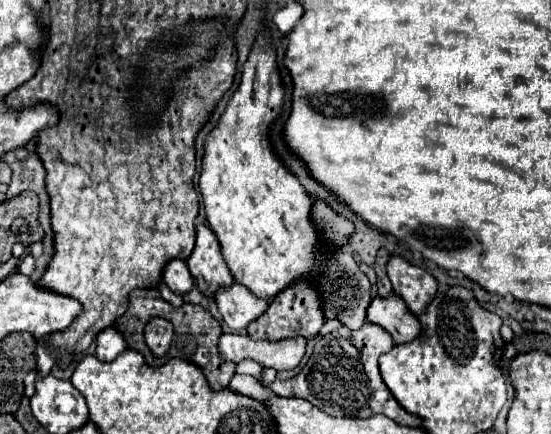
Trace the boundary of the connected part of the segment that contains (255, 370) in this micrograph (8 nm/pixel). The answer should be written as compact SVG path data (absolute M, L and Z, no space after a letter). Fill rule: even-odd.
M243 360L241 364L237 364L237 372L241 374L249 374L257 380L261 380L261 374L263 374L263 366L257 364L257 362L251 362L251 360Z

